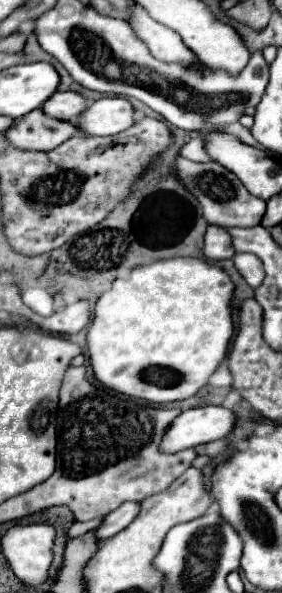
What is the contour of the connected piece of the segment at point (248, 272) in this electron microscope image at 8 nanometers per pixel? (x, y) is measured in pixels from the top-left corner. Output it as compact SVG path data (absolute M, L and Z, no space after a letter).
M237 253L233 257L233 261L235 261L235 267L239 269L239 273L245 277L245 281L253 289L257 289L259 283L263 281L263 277L265 277L263 267L261 267L261 259L257 255L253 255L253 253Z

